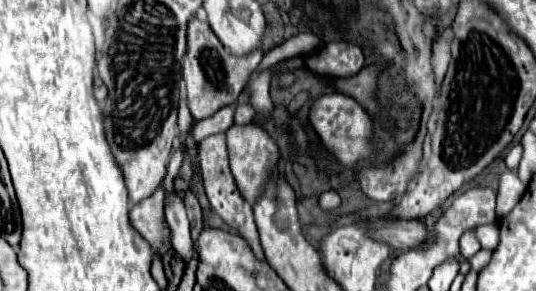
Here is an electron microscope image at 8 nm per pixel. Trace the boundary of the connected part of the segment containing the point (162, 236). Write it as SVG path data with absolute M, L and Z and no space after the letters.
M159 187L149 199L143 199L137 205L133 205L129 213L131 225L141 233L141 237L145 237L147 243L151 243L151 251L159 257L171 249L169 225L165 223L163 215L163 199L165 191L163 187Z

